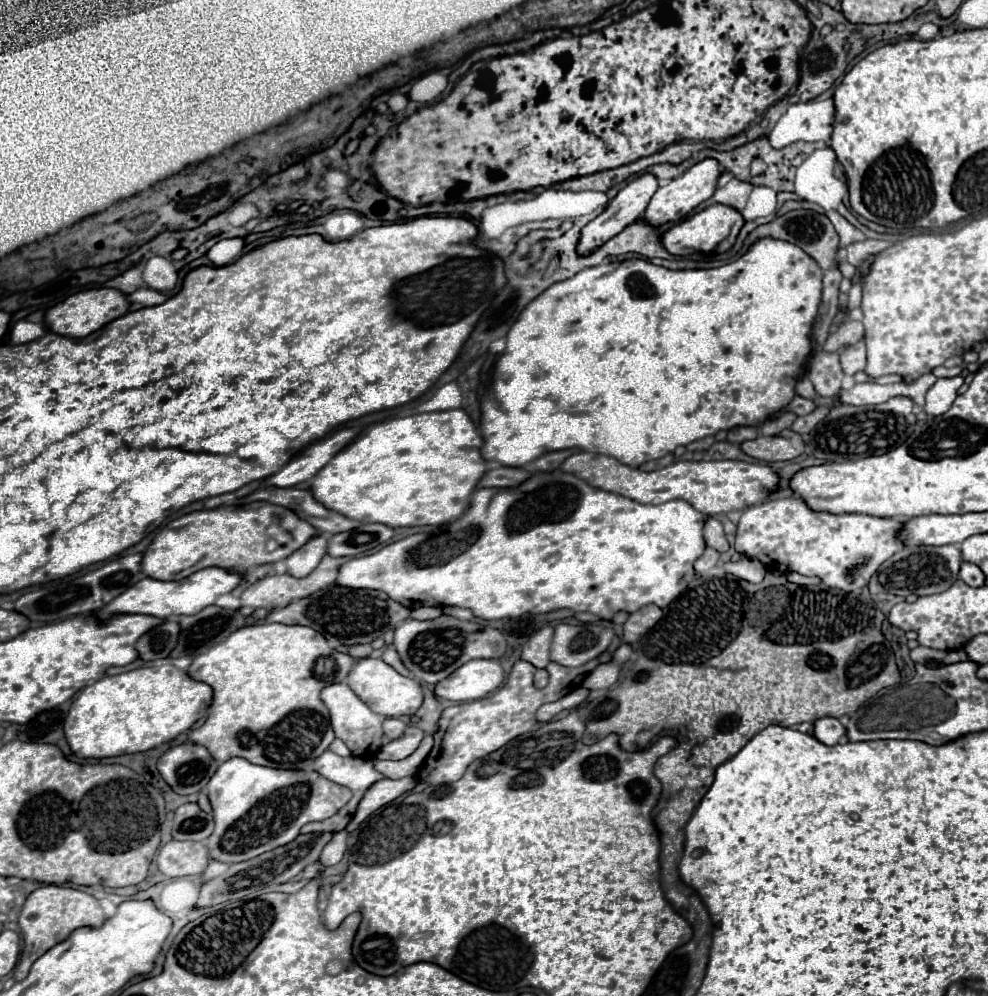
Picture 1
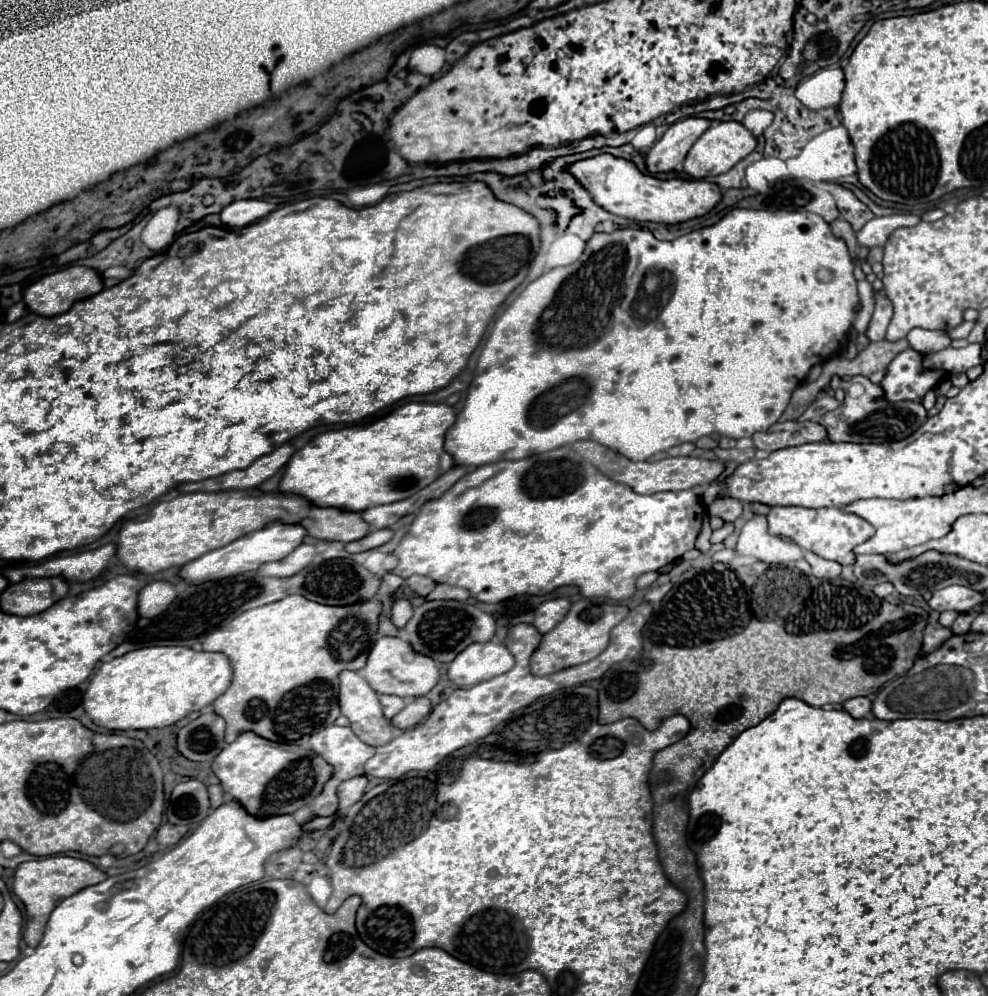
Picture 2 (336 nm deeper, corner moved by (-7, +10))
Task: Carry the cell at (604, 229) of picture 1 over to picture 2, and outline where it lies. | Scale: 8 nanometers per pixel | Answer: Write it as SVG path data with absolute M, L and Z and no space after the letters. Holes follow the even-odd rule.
M689 116L669 126L659 142L647 152L647 168L649 174L671 172L681 166L689 148L697 142L697 138L711 126L711 120Z

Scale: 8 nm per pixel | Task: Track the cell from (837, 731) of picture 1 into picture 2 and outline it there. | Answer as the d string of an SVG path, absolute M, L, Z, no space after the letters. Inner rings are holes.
M857 696L857 698L847 700L847 702L843 704L843 708L845 708L851 716L855 716L855 718L865 718L865 716L869 716L869 712L871 712L871 700L869 700L867 696Z

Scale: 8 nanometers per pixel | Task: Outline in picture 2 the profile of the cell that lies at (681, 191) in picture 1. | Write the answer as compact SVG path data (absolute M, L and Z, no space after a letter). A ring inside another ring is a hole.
M735 120L717 122L711 128L707 128L705 134L693 144L693 148L689 150L689 154L683 162L683 170L691 178L717 176L717 174L723 174L723 172L731 170L741 158L751 154L755 150L755 146L757 146L757 138L741 122L735 122Z

